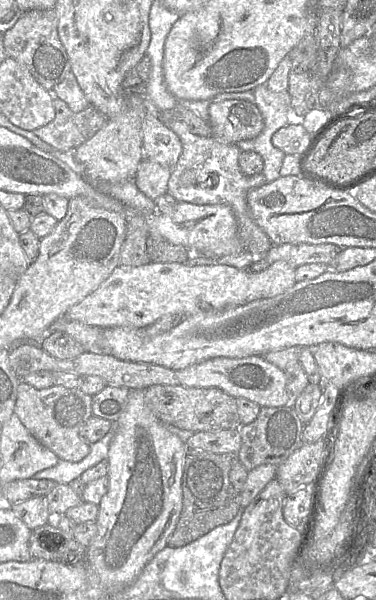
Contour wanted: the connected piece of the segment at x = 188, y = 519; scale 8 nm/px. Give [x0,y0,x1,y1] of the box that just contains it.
[168,448,241,546]

